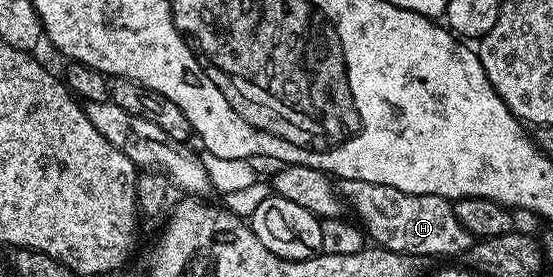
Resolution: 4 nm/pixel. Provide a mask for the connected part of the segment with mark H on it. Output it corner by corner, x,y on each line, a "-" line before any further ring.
342,181
343,202
354,208
361,228
375,246
407,253
410,257
454,257
465,254
475,238
456,219
453,204
447,198
423,193
405,193
391,185
377,185
367,181

